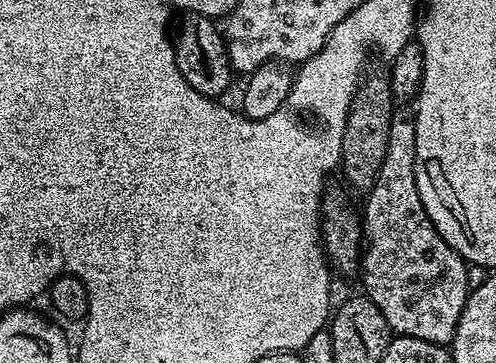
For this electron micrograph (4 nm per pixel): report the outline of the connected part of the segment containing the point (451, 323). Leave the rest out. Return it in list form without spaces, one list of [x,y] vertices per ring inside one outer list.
[[[393,114],[386,158],[382,161],[382,169],[378,169],[378,181],[374,181],[374,185],[366,192],[366,199],[368,204],[362,207],[366,246],[362,251],[362,266],[358,271],[358,276],[364,282],[363,294],[374,301],[378,309],[382,309],[382,317],[386,317],[389,332],[441,345],[451,344],[462,317],[462,309],[468,300],[469,264],[440,236],[434,221],[430,221],[426,213],[426,205],[422,205],[416,180],[416,121],[411,114]]]

